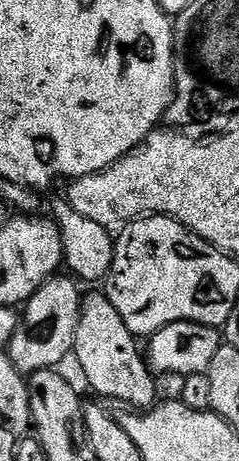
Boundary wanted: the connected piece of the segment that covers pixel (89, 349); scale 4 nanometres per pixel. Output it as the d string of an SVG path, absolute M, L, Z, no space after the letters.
M104 292L86 293L81 299L81 318L77 321L73 336L72 357L77 357L77 366L83 377L89 381L89 386L101 398L110 398L113 402L122 402L125 408L149 408L158 401L157 382L146 355L137 347L138 339L123 324L123 316L111 308L111 300L107 300Z

